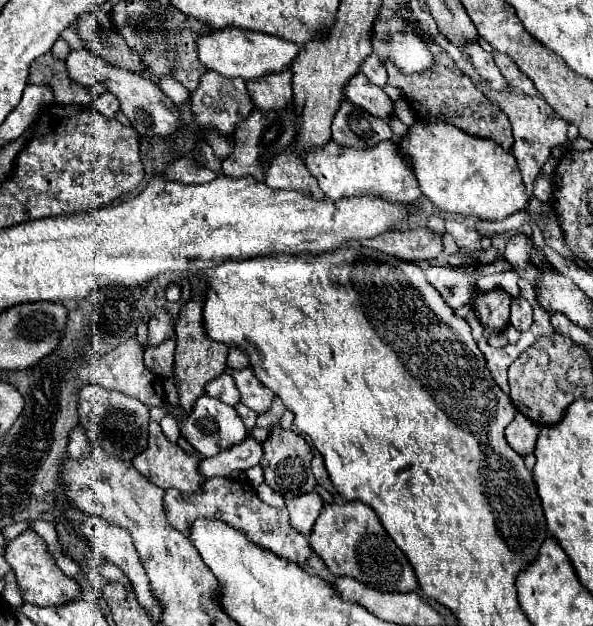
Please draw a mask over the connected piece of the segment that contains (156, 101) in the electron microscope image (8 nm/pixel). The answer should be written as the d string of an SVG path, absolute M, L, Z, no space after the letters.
M87 48L73 50L67 56L67 70L69 70L69 76L77 84L95 84L95 82L105 84L107 90L121 102L121 112L131 120L131 126L141 136L143 134L169 136L179 126L179 112L177 112L175 104L171 104L171 100L161 92L157 82L153 82L153 80L149 80L149 78L145 78L141 74L133 74L133 72L125 70L125 68L111 66L109 62L103 62L101 58L93 56Z

